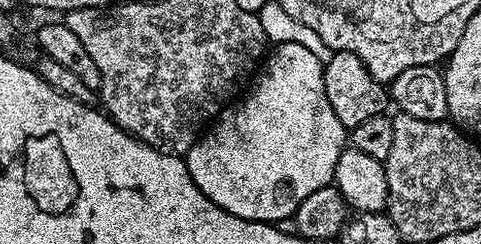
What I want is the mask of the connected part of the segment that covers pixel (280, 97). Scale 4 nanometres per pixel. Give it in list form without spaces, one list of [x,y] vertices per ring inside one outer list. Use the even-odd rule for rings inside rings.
[[[298,43],[275,46],[263,58],[247,89],[239,100],[224,108],[192,144],[186,154],[188,170],[202,195],[230,211],[230,215],[251,221],[284,223],[295,214],[302,199],[333,184],[340,153],[346,148],[346,130],[338,115],[334,115],[330,99],[326,99],[324,62]]]

